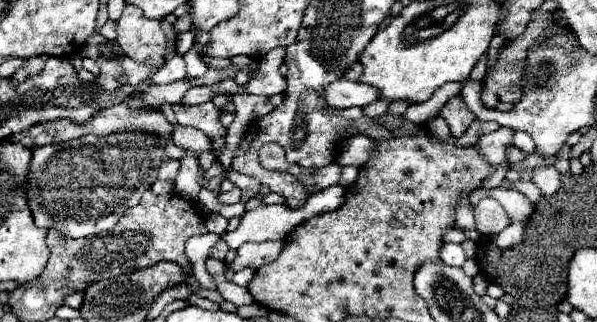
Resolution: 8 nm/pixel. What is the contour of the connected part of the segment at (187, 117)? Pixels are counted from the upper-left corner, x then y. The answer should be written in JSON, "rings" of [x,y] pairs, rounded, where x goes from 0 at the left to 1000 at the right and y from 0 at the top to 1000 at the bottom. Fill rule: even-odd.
{"rings":[[[342,317],[342,323],[332,323],[332,329],[291,323],[291,329],[288,329],[288,348],[291,348],[298,385],[328,391],[328,398],[335,398],[348,429],[379,416],[379,398],[369,385],[365,335],[362,335],[355,317]]]}

